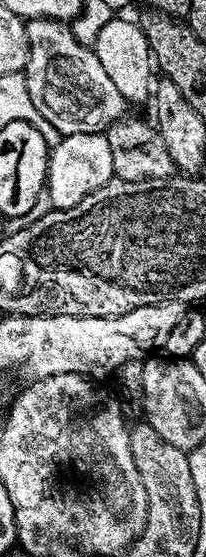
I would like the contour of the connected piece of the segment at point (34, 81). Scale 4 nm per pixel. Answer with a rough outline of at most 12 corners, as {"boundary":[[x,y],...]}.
{"boundary":[[70,24],[26,26],[29,99],[60,135],[129,102]]}

